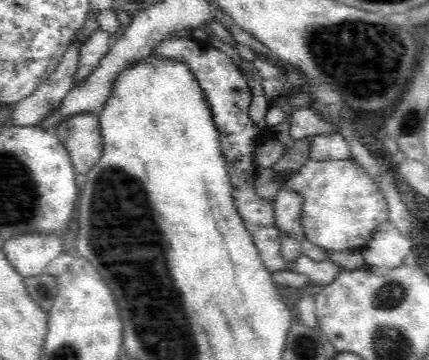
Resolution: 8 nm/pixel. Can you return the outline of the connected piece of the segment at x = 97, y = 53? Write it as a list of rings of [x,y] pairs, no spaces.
[[[96,29],[90,39],[83,44],[79,51],[79,62],[77,65],[76,73],[74,74],[75,84],[80,84],[83,80],[87,79],[87,75],[90,75],[91,71],[98,67],[98,64],[104,56],[109,52],[111,48],[112,34],[108,34],[105,31]]]

